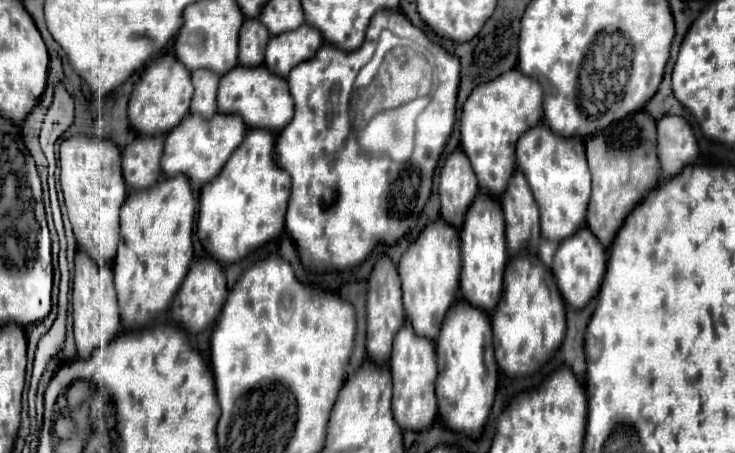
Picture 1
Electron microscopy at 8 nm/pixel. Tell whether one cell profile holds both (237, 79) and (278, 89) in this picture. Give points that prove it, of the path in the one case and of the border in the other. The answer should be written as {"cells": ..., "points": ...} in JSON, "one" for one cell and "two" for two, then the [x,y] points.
{"cells":"one","points":[[255,80],[258,88],[270,83]]}

